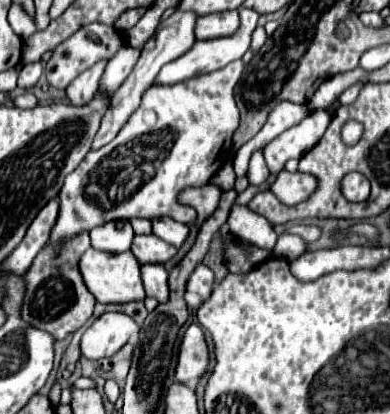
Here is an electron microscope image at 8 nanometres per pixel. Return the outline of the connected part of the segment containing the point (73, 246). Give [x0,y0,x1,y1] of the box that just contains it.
[22,233,96,339]

